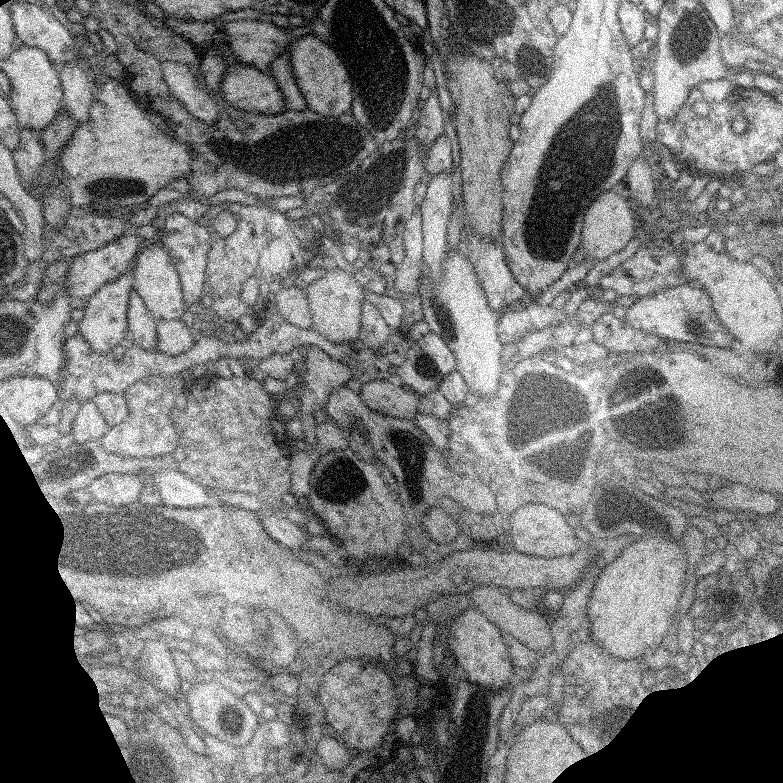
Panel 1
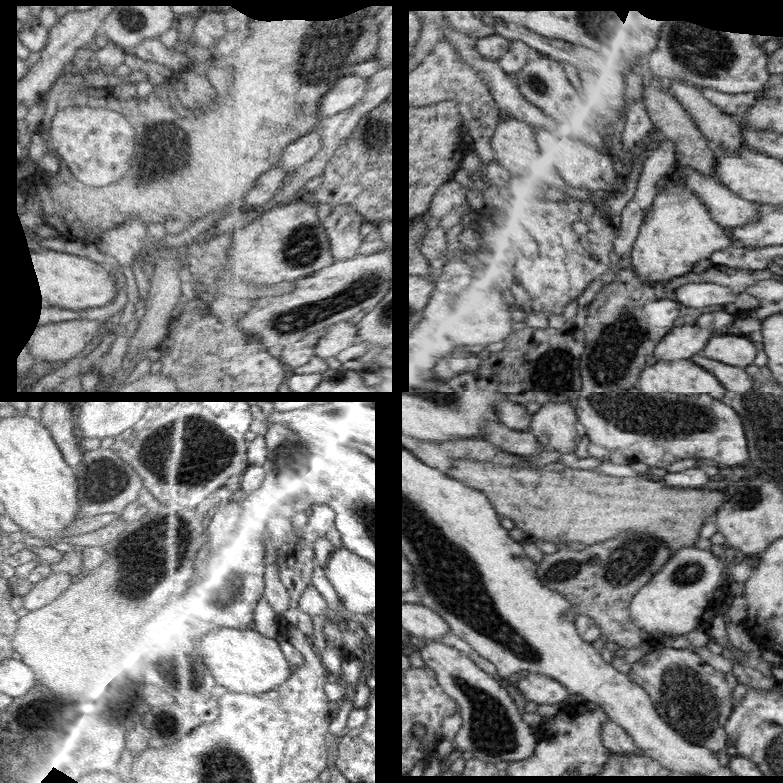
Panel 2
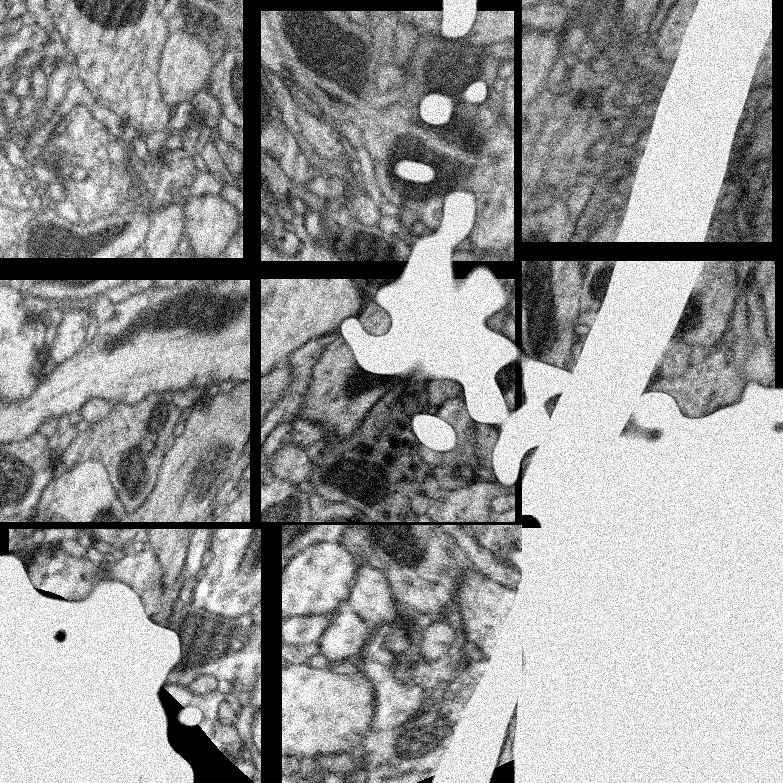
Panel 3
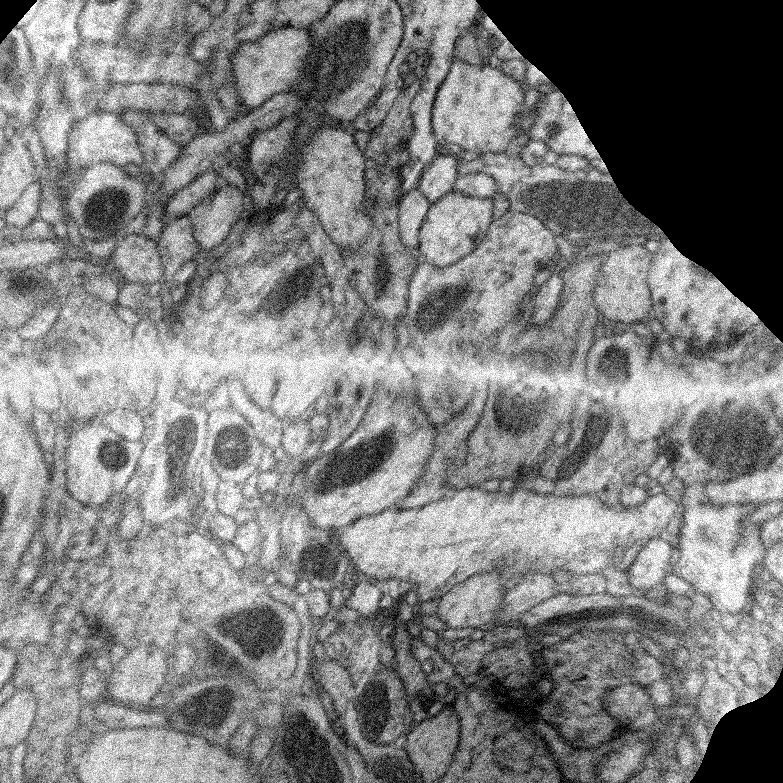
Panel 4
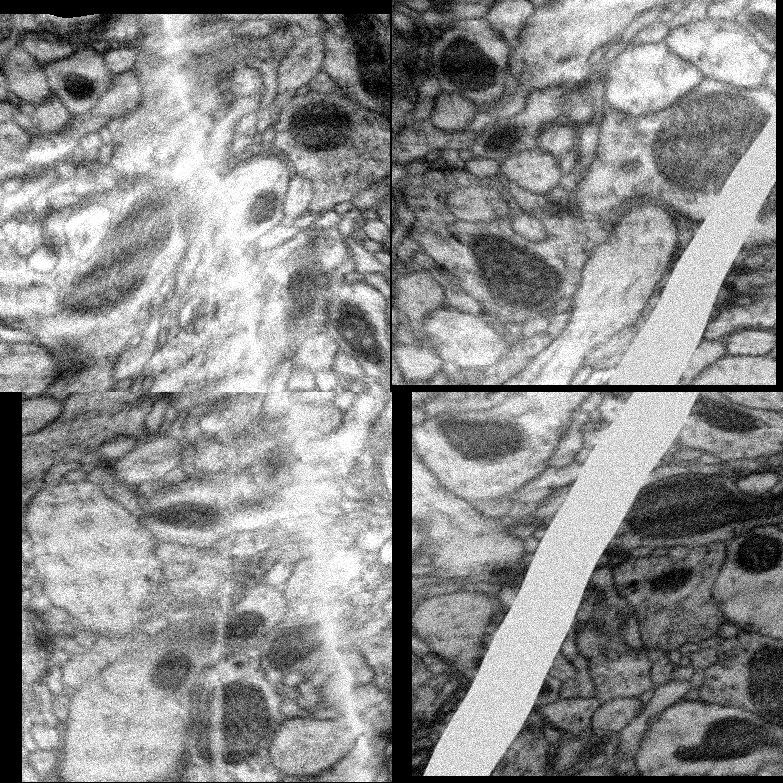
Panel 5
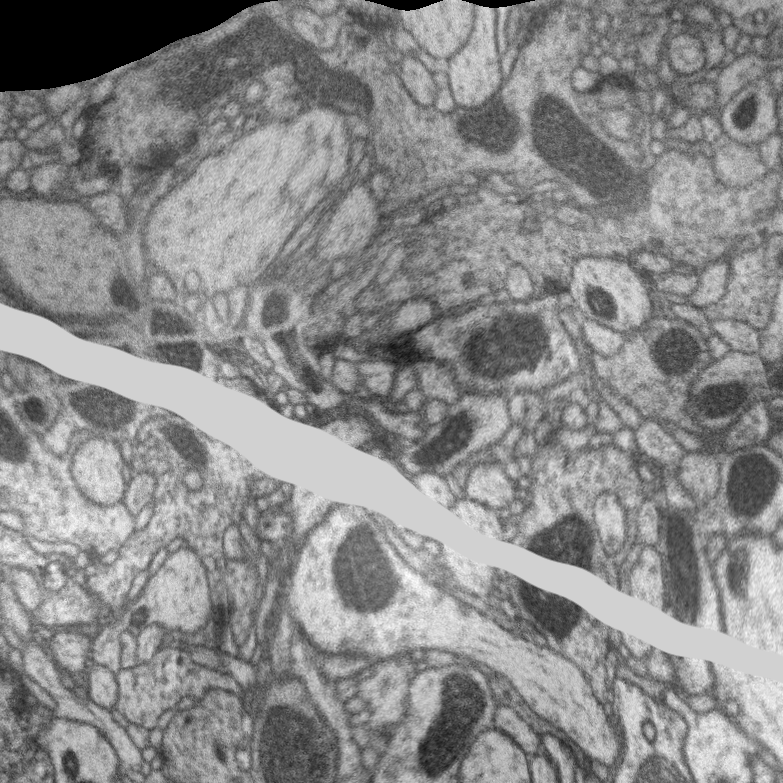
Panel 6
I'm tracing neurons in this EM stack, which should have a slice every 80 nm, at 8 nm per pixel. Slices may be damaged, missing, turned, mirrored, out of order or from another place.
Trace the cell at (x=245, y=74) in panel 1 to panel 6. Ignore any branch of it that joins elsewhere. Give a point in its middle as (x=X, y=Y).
(x=511, y=725)

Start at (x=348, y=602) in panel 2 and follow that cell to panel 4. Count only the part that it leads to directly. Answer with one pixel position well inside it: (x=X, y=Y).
(x=474, y=601)

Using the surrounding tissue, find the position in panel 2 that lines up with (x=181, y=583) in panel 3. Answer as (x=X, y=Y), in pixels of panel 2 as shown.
(x=734, y=480)

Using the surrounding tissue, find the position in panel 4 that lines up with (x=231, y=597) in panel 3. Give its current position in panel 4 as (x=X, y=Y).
(x=518, y=235)

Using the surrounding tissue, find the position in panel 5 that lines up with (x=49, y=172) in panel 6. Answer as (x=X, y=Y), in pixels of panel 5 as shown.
(x=38, y=729)

